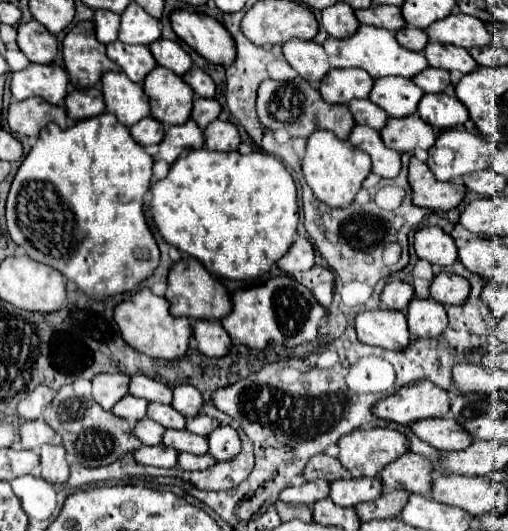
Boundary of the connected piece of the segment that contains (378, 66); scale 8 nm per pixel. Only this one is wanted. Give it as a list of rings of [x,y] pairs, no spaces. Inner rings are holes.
[[[362,24],[354,36],[344,38],[344,40],[326,38],[322,46],[330,58],[332,68],[364,68],[372,78],[384,78],[384,76],[414,78],[424,68],[428,68],[428,60],[424,58],[422,52],[412,52],[412,50],[402,48],[390,30],[376,28],[376,26]]]

